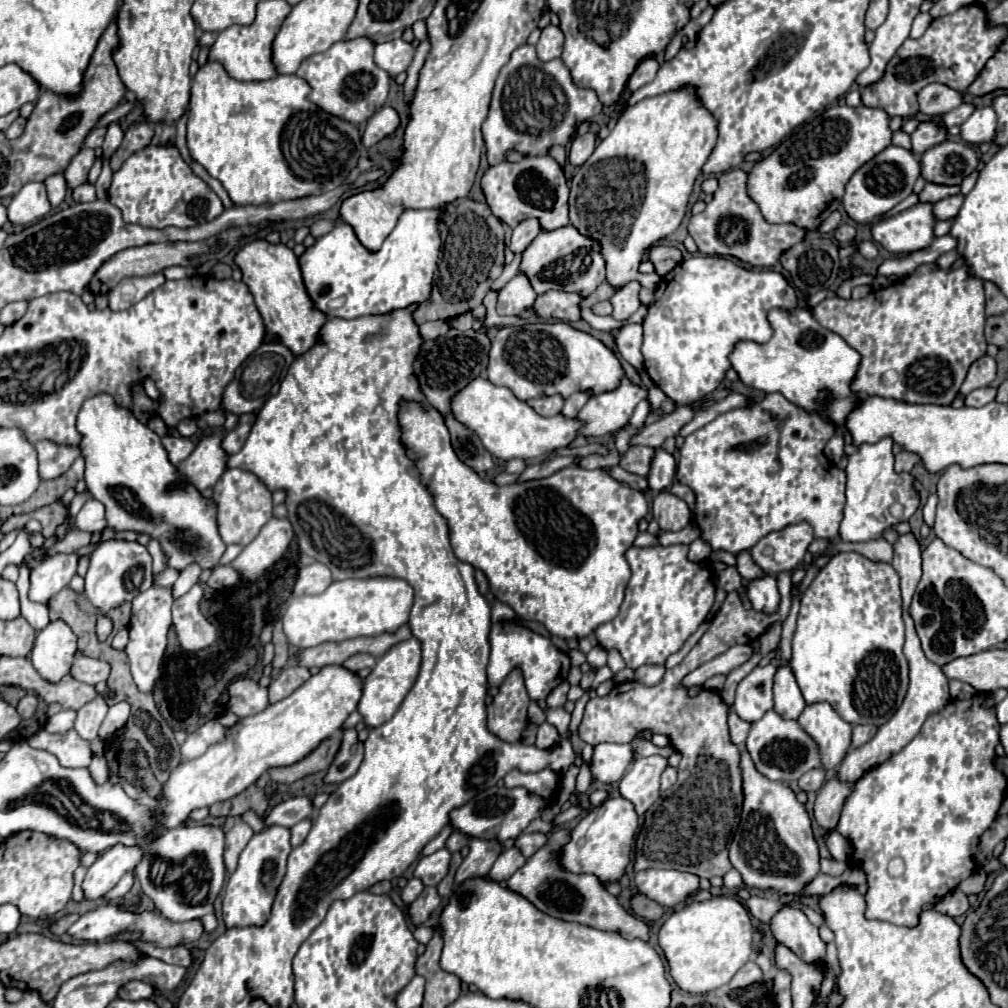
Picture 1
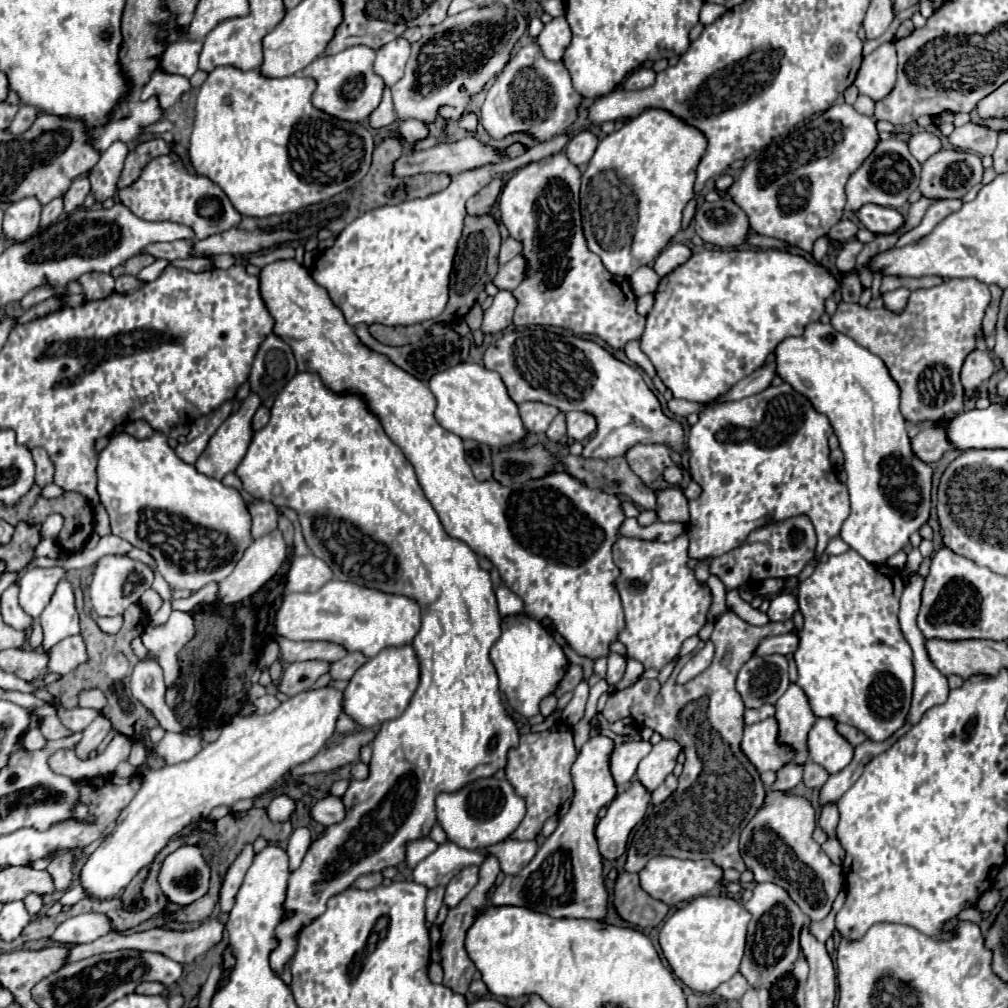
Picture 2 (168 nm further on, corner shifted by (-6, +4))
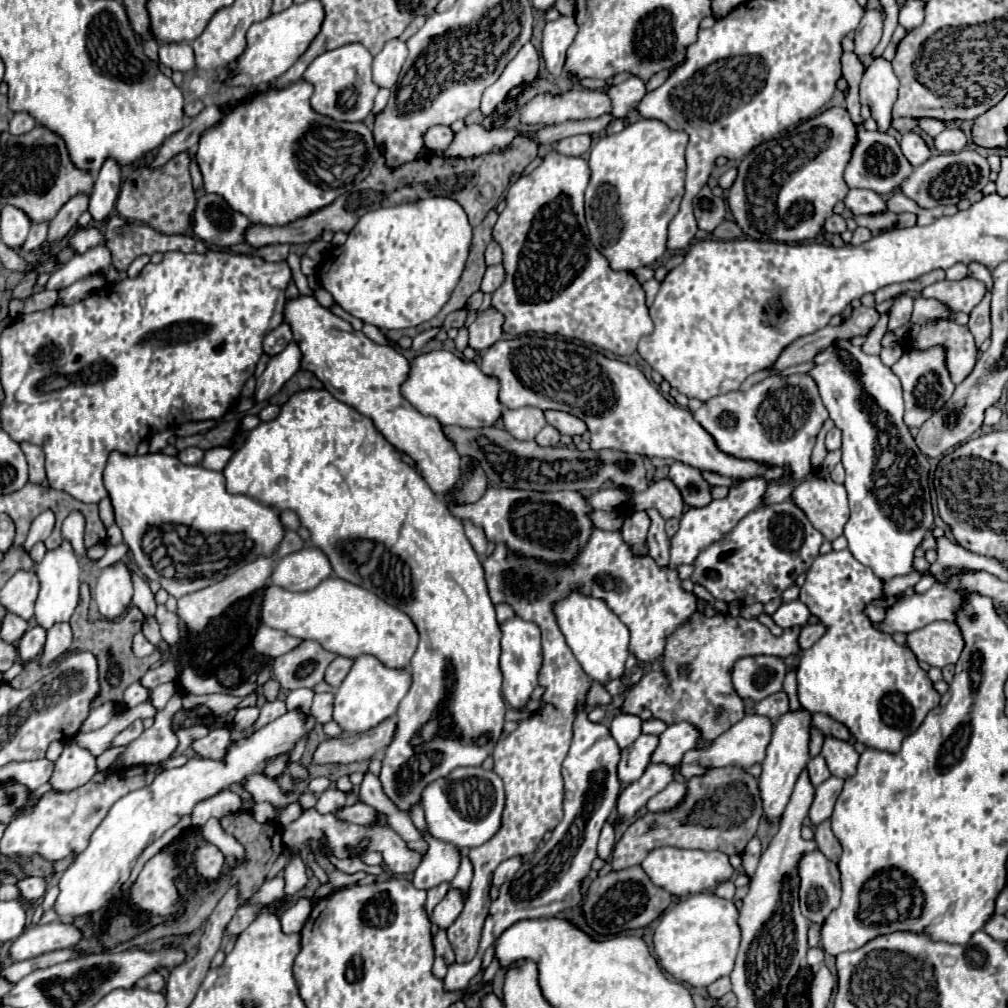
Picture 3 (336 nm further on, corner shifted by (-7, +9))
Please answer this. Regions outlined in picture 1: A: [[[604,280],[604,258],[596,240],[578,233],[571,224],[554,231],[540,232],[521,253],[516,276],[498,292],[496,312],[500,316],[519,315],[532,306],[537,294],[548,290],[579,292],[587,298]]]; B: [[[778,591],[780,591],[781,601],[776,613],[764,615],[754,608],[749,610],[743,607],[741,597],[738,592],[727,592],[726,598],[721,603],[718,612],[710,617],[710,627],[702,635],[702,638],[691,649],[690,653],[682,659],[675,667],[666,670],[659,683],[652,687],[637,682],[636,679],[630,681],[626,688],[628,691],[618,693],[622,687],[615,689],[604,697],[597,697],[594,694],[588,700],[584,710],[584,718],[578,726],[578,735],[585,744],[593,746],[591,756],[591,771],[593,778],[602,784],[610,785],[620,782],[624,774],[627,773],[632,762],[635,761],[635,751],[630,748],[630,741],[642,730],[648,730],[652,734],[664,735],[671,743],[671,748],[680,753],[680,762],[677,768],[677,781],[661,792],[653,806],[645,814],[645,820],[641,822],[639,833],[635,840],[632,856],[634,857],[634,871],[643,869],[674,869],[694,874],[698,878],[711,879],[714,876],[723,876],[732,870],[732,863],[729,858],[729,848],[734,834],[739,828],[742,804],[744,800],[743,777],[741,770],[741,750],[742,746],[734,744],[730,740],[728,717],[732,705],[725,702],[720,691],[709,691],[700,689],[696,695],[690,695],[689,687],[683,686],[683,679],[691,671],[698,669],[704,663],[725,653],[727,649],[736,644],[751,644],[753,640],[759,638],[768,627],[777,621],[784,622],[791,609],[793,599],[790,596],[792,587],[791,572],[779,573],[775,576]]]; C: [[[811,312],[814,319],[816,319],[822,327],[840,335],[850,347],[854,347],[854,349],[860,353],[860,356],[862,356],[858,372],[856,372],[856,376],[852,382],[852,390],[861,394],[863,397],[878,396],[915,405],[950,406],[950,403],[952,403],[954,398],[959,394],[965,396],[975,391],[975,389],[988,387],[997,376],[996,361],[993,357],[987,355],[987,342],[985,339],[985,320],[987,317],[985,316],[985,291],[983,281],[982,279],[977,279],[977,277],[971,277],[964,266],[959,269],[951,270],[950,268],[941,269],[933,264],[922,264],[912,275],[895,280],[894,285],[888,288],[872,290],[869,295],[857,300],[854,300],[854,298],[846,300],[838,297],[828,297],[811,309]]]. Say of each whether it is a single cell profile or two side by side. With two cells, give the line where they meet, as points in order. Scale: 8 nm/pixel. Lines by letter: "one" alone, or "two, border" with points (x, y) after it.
A: two, border (517, 274), (525, 276), (536, 294)
B: two, border (628, 744), (599, 742), (593, 746)
C: two, border (986, 354), (980, 356), (968, 368), (958, 390), (959, 393)

